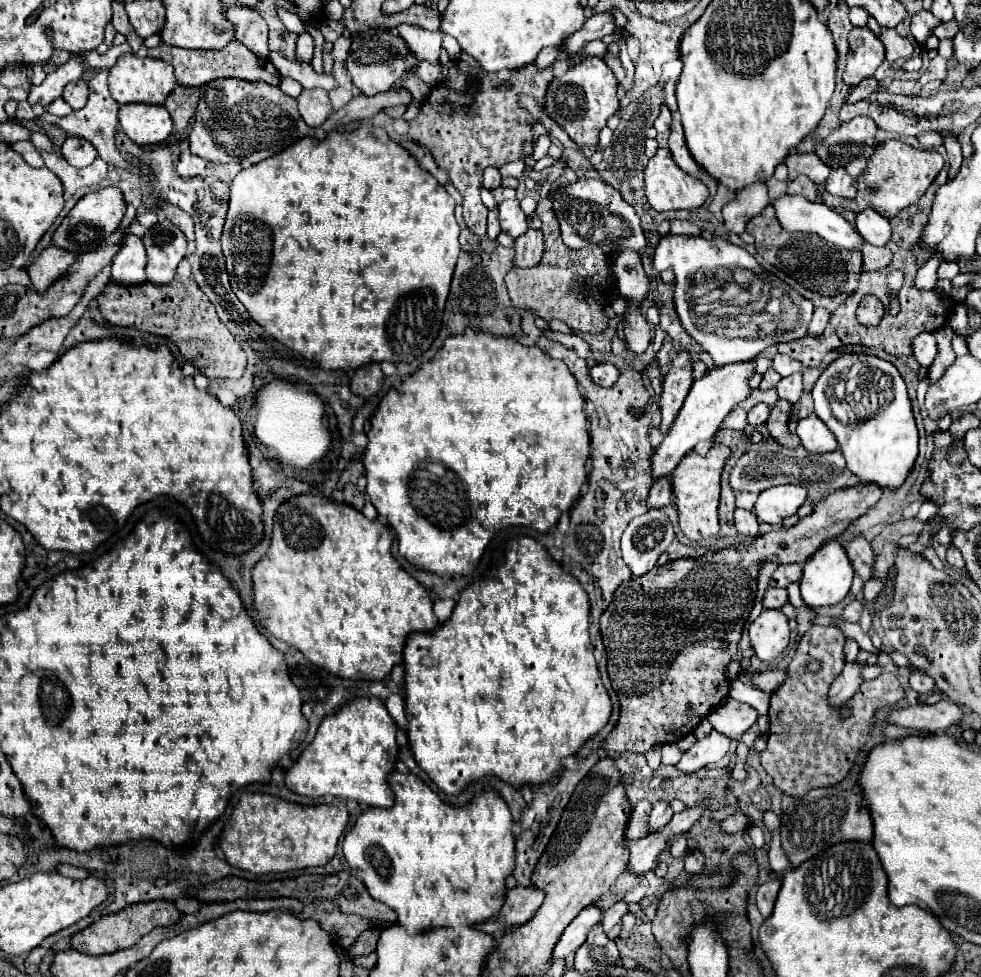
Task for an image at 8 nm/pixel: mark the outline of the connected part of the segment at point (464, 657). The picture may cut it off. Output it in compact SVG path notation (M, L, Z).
M519 537L509 541L503 555L505 561L499 563L487 577L475 579L461 591L455 609L447 621L437 625L431 633L411 633L403 649L405 715L409 721L409 747L417 765L431 777L431 781L445 795L457 795L465 783L481 779L483 775L497 775L513 785L541 785L553 781L555 773L561 769L561 759L573 755L589 737L599 733L607 725L611 715L611 699L601 683L593 647L589 643L589 599L581 583L571 573L563 571L563 567L557 561L553 561L547 549L533 537Z

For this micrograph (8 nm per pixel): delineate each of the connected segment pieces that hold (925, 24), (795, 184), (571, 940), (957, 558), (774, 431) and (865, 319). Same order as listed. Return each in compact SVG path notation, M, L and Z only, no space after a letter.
M923 9L911 19L911 33L919 45L925 45L925 41L931 37L931 33L937 25L939 25L937 17L933 17L931 11Z
M799 175L797 179L793 179L787 187L787 193L789 195L803 195L807 201L817 201L817 187L805 175Z
M591 905L591 907L583 909L583 911L573 919L573 923L567 925L567 929L563 931L563 935L559 937L557 945L553 947L551 961L555 961L555 959L565 959L565 957L571 955L577 947L581 947L583 941L585 941L585 937L587 937L587 933L589 933L589 929L591 929L597 921L601 921L601 919L603 919L603 915L601 915L601 911L599 911L597 907Z
M949 545L949 549L947 549L947 563L949 563L951 567L955 567L955 569L963 569L963 567L965 567L965 561L963 561L959 549L953 547L953 545Z
M777 399L775 407L771 409L771 417L767 419L767 429L773 441L777 441L781 447L797 449L801 445L799 437L789 431L789 417L793 413L793 405L785 399Z
M867 297L865 305L861 305L861 323L863 325L877 325L881 321L883 313L885 313L885 307L877 299Z

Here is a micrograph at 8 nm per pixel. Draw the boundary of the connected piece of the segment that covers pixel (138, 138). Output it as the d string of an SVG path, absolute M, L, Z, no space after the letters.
M127 103L119 109L119 123L123 133L137 145L163 143L173 129L173 121L165 105Z

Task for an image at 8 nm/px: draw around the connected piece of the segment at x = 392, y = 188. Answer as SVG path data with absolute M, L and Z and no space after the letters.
M355 129L355 131L349 131L349 133L339 133L339 131L331 131L323 141L317 141L313 137L303 137L301 141L295 141L291 147L283 149L281 153L249 167L249 169L243 169L229 185L229 211L227 211L227 219L225 219L225 225L223 225L223 235L221 235L221 249L223 249L223 255L225 255L225 263L227 263L227 273L229 273L229 279L231 279L231 289L233 293L237 295L237 299L245 305L245 309L249 311L251 319L255 323L259 323L273 339L281 341L283 345L299 351L303 357L315 361L319 367L323 369L357 369L365 363L381 363L381 361L389 361L389 363L401 363L401 361L413 361L415 357L419 357L423 351L429 349L429 345L433 343L433 339L437 337L439 329L441 329L441 317L443 317L443 307L445 307L445 301L447 301L447 295L449 295L449 283L451 283L451 275L453 275L453 269L455 269L455 263L457 263L457 257L459 257L459 225L457 225L457 219L455 219L455 199L447 193L447 189L427 171L423 171L419 167L419 163L395 141L389 139L389 135L383 131L383 129Z

